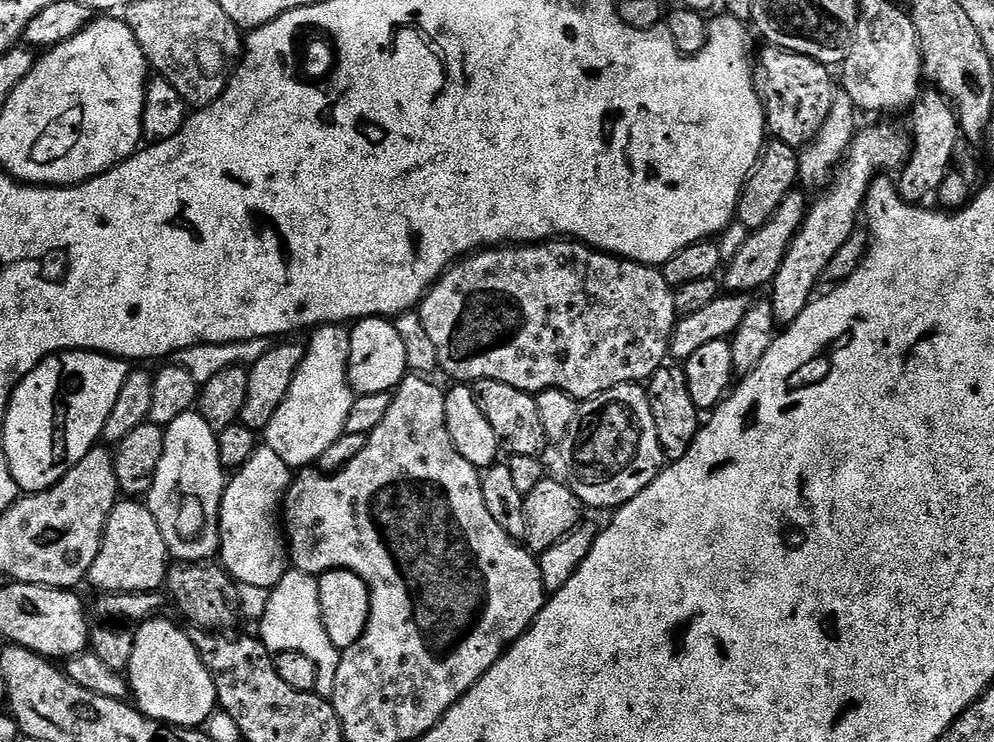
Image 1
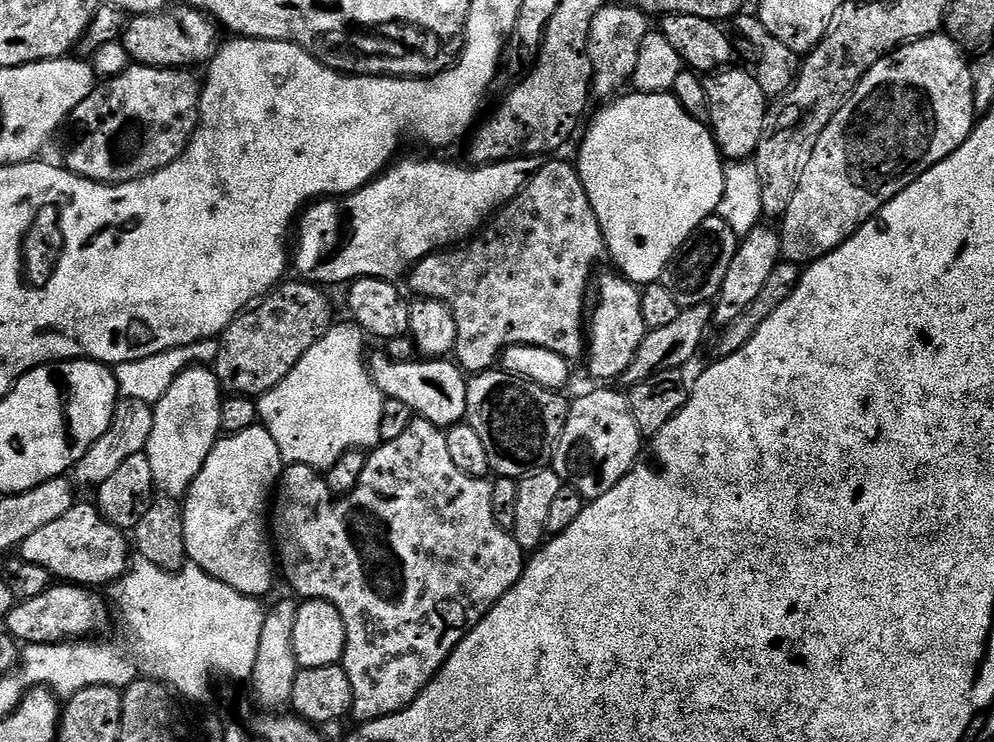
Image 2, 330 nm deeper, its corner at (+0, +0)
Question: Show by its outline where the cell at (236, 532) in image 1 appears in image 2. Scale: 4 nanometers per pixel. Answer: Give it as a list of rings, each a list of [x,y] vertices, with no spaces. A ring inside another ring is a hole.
[[[263,426],[242,430],[242,434],[234,434],[233,436],[224,436],[217,439],[216,445],[212,447],[206,462],[202,466],[202,470],[198,470],[198,478],[194,478],[194,482],[190,485],[182,500],[184,529],[186,530],[186,557],[195,567],[202,569],[207,576],[218,578],[226,586],[230,586],[242,594],[264,598],[264,595],[271,590],[276,576],[278,580],[278,564],[274,559],[274,544],[270,539],[270,520],[268,517],[270,512],[270,490],[275,489],[280,479],[280,474],[285,467],[284,459],[278,454],[278,442],[274,442],[274,438],[270,438],[270,434]]]

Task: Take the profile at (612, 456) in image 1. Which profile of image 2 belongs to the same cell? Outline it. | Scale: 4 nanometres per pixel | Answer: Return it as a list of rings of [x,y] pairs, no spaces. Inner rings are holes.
[[[608,386],[597,388],[600,388],[597,392],[588,392],[571,401],[568,421],[551,462],[565,485],[578,490],[588,502],[597,500],[606,490],[614,490],[642,456],[642,437],[627,395],[623,391],[611,392]]]

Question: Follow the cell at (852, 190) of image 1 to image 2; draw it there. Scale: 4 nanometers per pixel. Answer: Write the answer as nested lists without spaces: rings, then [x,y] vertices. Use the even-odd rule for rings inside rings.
[[[937,34],[928,36],[924,40],[914,40],[910,44],[904,44],[901,48],[897,48],[889,56],[882,57],[865,74],[862,82],[850,94],[848,101],[837,110],[830,122],[830,126],[826,126],[826,130],[822,130],[822,134],[814,146],[814,154],[810,154],[810,162],[806,166],[806,174],[802,174],[802,182],[798,182],[798,191],[794,193],[794,202],[790,202],[790,210],[786,210],[786,214],[782,218],[781,224],[784,225],[779,225],[778,228],[780,233],[780,250],[783,259],[794,264],[807,266],[813,264],[816,260],[821,260],[826,254],[830,254],[838,246],[845,244],[867,220],[880,213],[882,206],[886,206],[895,196],[902,194],[902,190],[906,190],[906,186],[910,186],[922,174],[926,174],[926,170],[930,170],[935,164],[942,162],[950,154],[954,154],[954,150],[958,150],[958,146],[962,146],[962,142],[966,142],[966,138],[973,128],[976,127],[977,123],[978,113],[974,106],[972,66],[964,49],[959,44],[955,44],[951,36]]]

